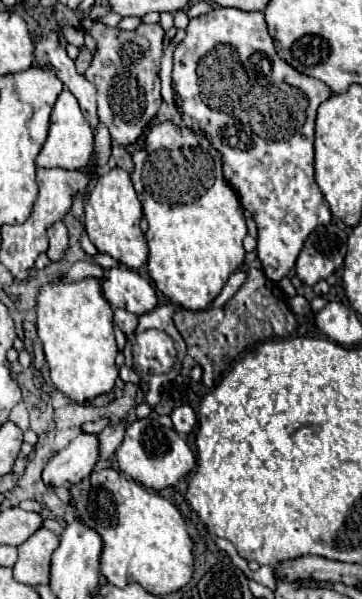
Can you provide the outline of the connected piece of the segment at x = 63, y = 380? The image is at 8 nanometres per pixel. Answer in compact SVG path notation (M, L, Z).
M87 277L65 283L51 281L37 297L37 335L43 343L53 385L77 403L109 393L119 377L115 365L117 345L113 335L113 309L103 297L101 279Z

